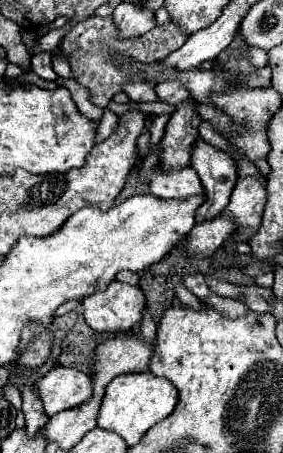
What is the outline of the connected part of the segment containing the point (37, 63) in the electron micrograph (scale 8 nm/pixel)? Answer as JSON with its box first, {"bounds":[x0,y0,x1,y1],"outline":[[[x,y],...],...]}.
{"bounds":[31,52,57,82],"outline":[[[41,52],[41,54],[35,54],[33,58],[31,58],[31,70],[39,76],[39,78],[43,78],[43,80],[49,80],[49,82],[55,82],[57,80],[57,74],[53,72],[53,68],[51,68],[51,54],[49,52]]]}

